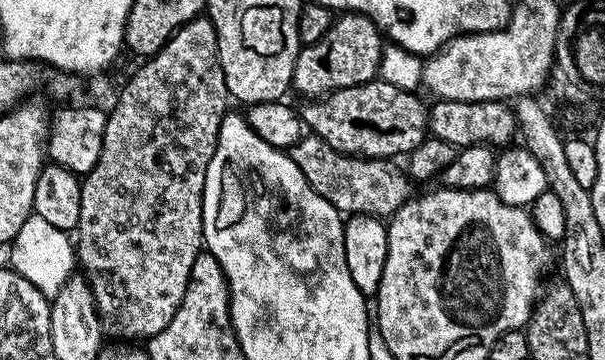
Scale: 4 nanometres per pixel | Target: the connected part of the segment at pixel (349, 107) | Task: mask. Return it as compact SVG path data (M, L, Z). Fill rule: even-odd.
M381 80L365 82L352 88L334 90L317 100L305 103L306 107L300 110L300 118L305 129L315 134L320 140L324 140L332 148L336 148L341 154L356 154L360 158L384 158L397 159L397 154L408 156L428 136L427 103L418 99L417 93L396 88L392 84Z

